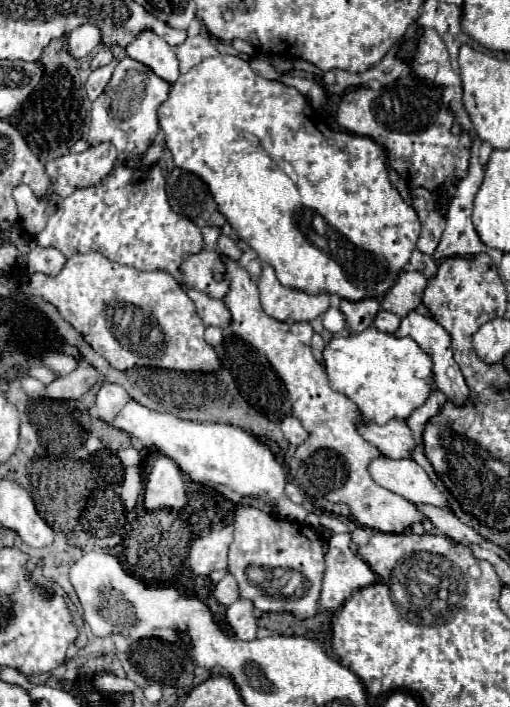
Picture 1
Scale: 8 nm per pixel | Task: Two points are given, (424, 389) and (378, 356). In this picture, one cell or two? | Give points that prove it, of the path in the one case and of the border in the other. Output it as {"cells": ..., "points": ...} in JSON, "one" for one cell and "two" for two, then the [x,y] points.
{"cells":"one","points":[[387,384]]}

